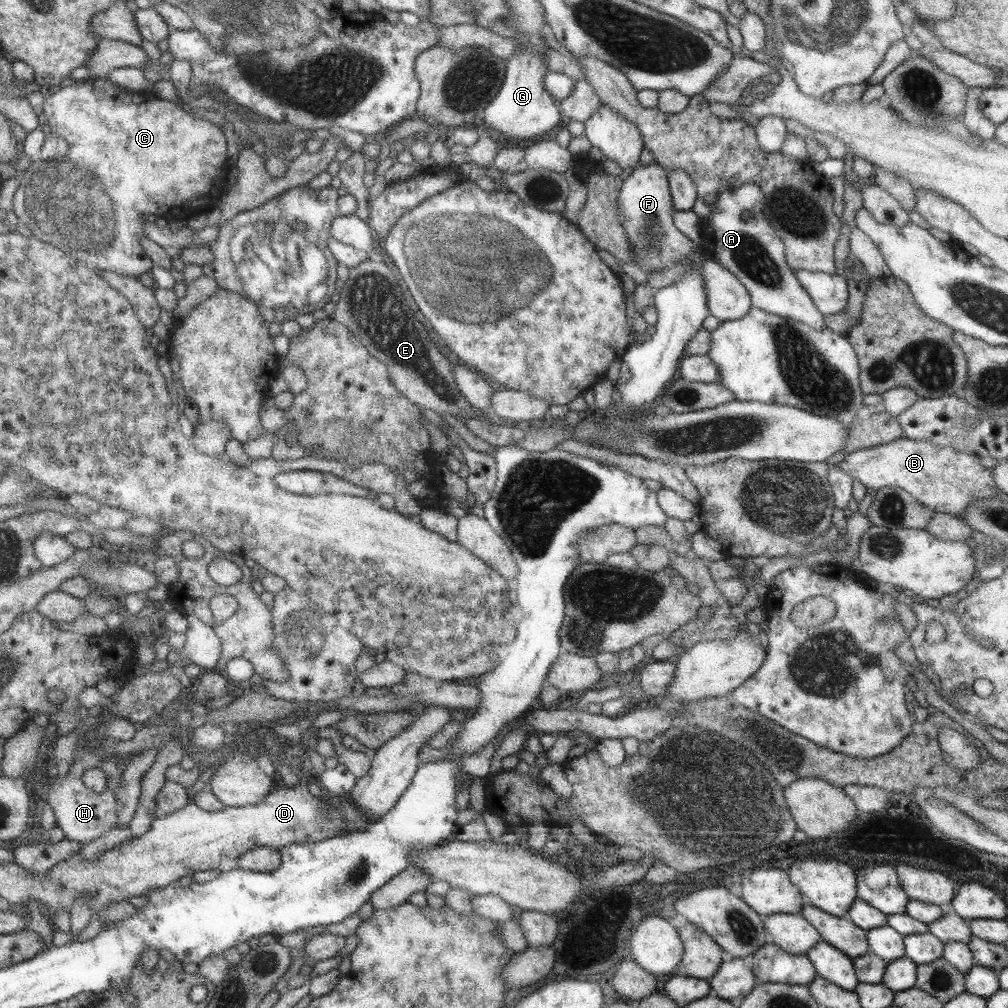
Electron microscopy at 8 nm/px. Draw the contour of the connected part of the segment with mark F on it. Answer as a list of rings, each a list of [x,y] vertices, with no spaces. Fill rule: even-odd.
[[[655,163],[637,166],[622,181],[616,198],[616,208],[621,215],[621,227],[630,248],[630,256],[632,256],[631,263],[637,264],[647,276],[675,265],[690,252],[697,251],[702,256],[699,244],[691,242],[673,226],[674,208],[668,189],[667,173],[667,170]]]

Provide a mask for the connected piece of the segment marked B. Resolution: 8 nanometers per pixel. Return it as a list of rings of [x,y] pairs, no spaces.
[[[903,436],[871,448],[848,452],[836,465],[854,481],[877,491],[893,486],[906,490],[917,502],[934,513],[959,516],[973,499],[996,498],[990,468],[978,463],[979,457],[950,446],[934,446],[925,440],[909,440]]]

